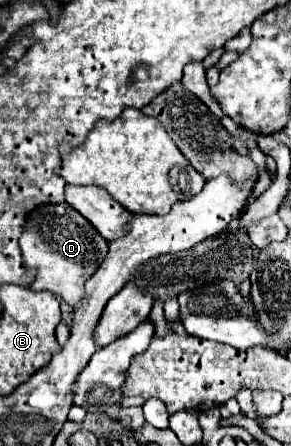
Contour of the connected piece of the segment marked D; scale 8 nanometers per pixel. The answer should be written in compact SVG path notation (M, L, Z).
M47 204L31 212L19 242L25 264L37 270L37 278L29 288L49 290L61 296L71 308L83 300L85 282L97 272L109 252L107 240L69 204Z

